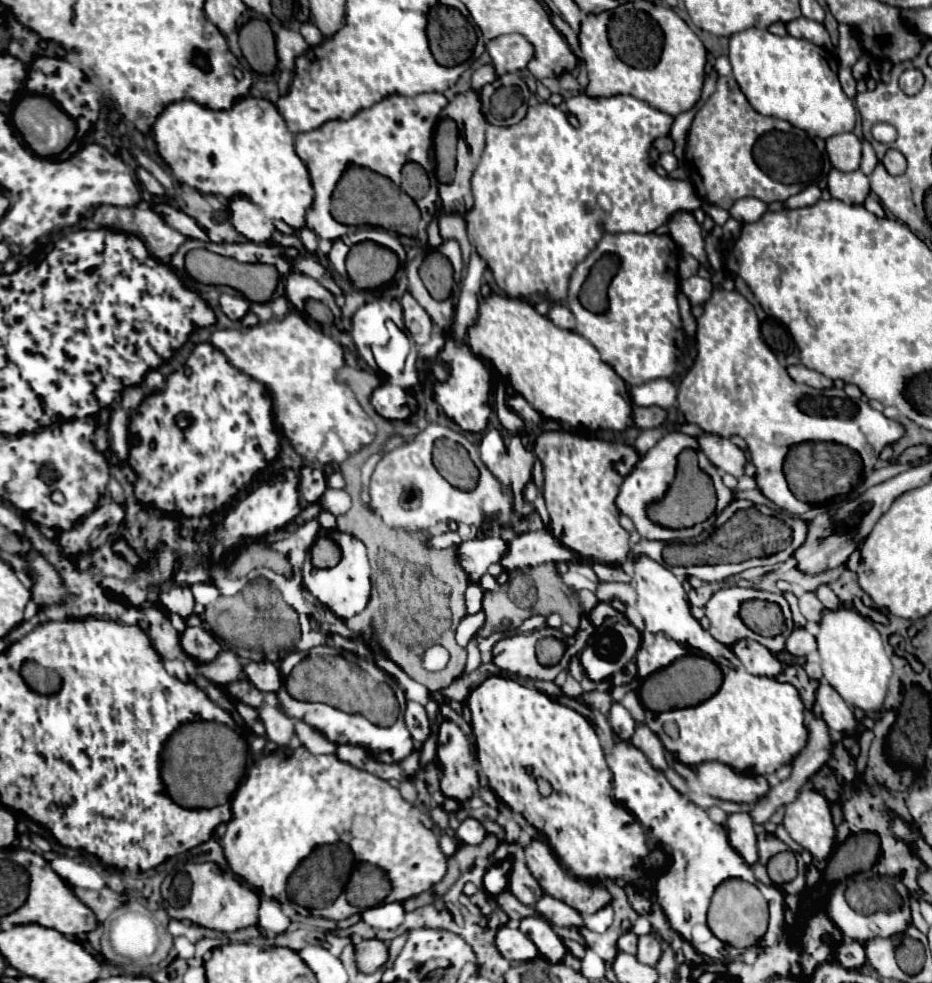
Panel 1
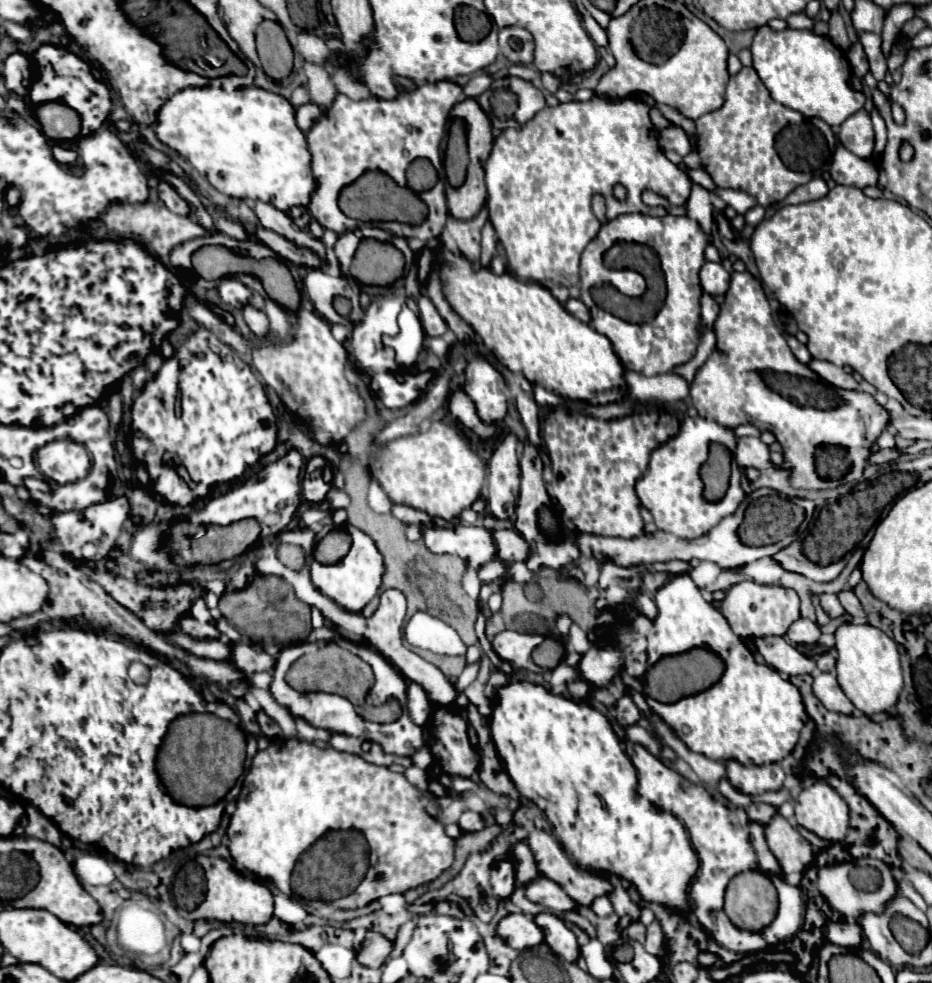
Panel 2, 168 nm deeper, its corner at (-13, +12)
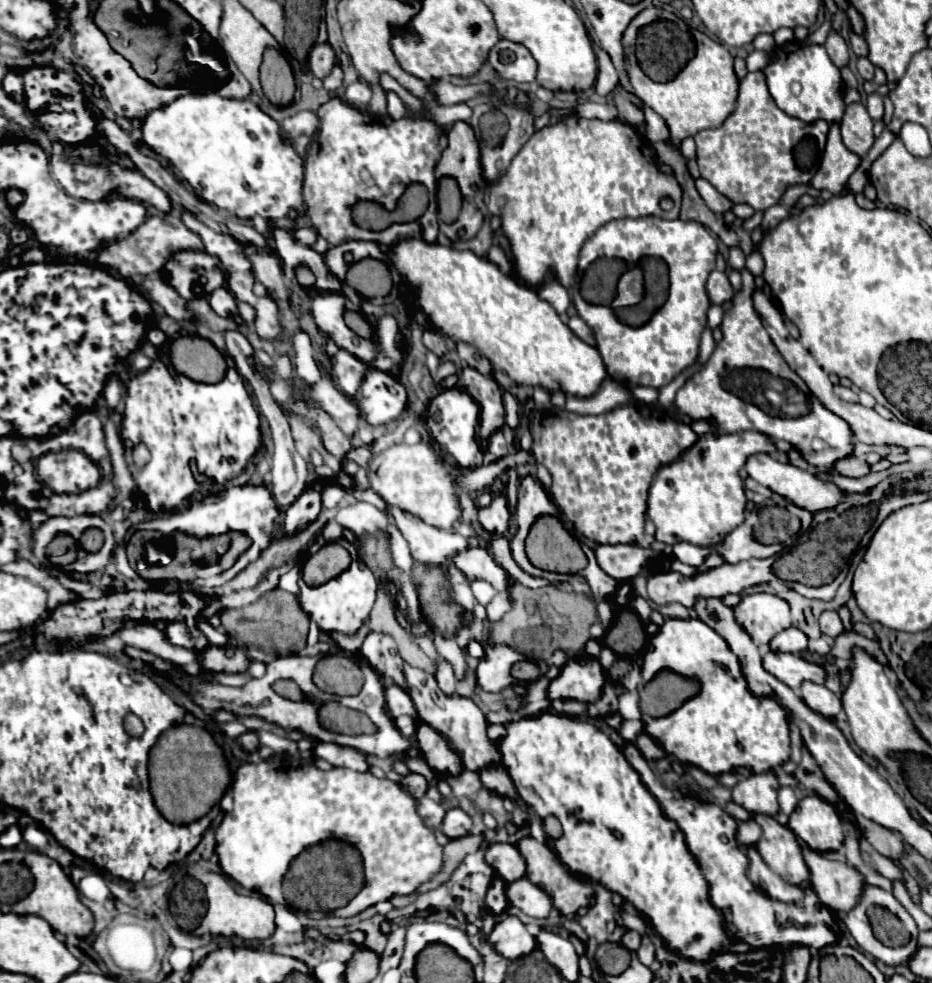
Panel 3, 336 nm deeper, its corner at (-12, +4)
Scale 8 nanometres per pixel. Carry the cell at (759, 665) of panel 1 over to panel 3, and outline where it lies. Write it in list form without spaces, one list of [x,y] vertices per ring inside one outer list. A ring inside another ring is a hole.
[[[767,652],[763,656],[763,668],[789,688],[799,688],[803,680],[815,684],[821,684],[825,680],[825,670],[821,666],[787,652]]]

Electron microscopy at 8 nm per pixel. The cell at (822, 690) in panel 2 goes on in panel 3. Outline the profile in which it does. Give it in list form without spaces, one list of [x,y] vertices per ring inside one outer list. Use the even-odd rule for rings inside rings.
[[[803,682],[799,688],[799,694],[803,698],[803,702],[817,714],[825,716],[825,718],[835,718],[843,706],[841,700],[823,684],[815,684],[815,682]]]

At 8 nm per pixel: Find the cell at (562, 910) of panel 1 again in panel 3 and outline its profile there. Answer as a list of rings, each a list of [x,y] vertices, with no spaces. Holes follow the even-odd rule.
[[[527,878],[507,884],[507,898],[513,906],[523,910],[531,918],[547,918],[553,910],[551,898],[539,886],[531,884]]]

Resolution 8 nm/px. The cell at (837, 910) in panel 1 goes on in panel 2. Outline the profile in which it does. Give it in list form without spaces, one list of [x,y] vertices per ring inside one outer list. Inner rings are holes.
[[[828,864],[818,868],[818,890],[828,900],[828,904],[842,916],[858,918],[862,912],[882,912],[886,902],[894,898],[898,886],[888,870],[882,866],[882,880],[874,892],[862,892],[850,886],[848,864]]]

